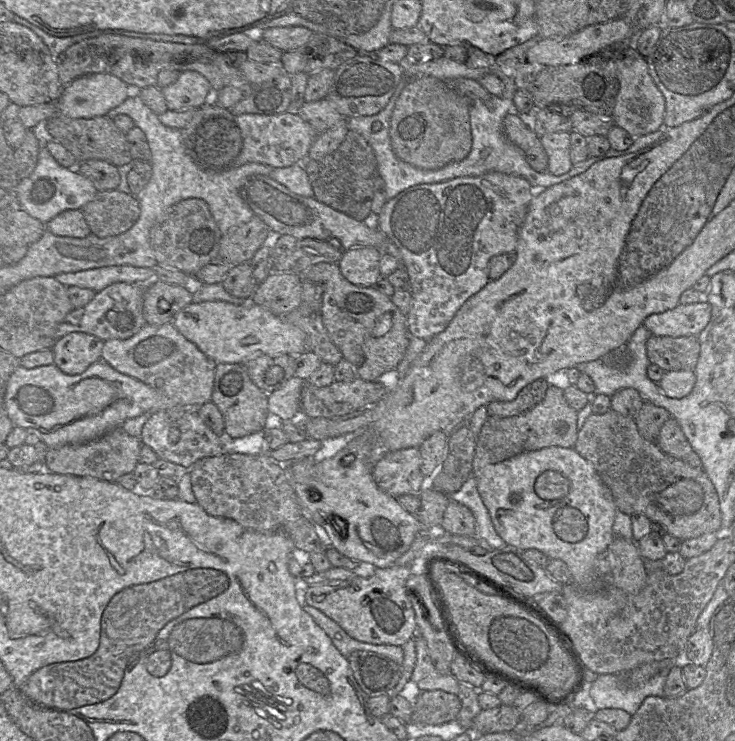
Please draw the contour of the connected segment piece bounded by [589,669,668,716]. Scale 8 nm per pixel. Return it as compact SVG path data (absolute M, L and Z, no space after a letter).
M662 669L659 673L646 681L643 685L635 688L625 686L620 680L621 674L597 675L596 679L591 683L591 687L589 689L591 704L593 704L597 710L604 708L617 708L626 711L632 716L636 713L646 697L664 696L663 689L666 681L667 670L668 669Z

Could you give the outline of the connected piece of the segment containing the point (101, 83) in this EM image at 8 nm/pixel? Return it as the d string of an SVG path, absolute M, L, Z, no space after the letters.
M109 73L81 76L66 85L58 102L58 115L91 118L106 115L132 94L132 88Z

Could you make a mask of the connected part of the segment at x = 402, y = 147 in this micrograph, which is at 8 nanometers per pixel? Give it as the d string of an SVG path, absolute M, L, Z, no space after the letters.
M433 76L411 79L403 88L390 120L390 140L400 160L420 169L437 170L465 159L472 148L470 99Z

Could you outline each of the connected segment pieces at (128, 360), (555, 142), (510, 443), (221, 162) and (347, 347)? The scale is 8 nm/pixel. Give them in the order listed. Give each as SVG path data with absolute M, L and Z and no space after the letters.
M173 323L144 326L132 337L104 341L101 359L121 374L156 389L184 408L199 408L211 401L216 363L186 339Z
M570 132L546 134L540 136L540 141L548 157L548 173L560 176L573 167L570 161Z
M549 385L544 398L528 411L511 417L488 417L477 438L472 462L472 475L485 466L510 459L518 454L539 450L541 448L558 446L573 448L577 440L577 411L571 408L563 395L565 385Z
M214 100L195 109L192 120L181 133L188 154L207 173L220 173L247 163L261 163L274 169L300 164L318 135L294 110L271 115L234 115Z
M319 263L302 277L322 288L320 315L327 333L344 359L355 368L357 378L376 382L383 374L397 368L410 342L404 315L387 295L374 287L350 283L336 263Z

